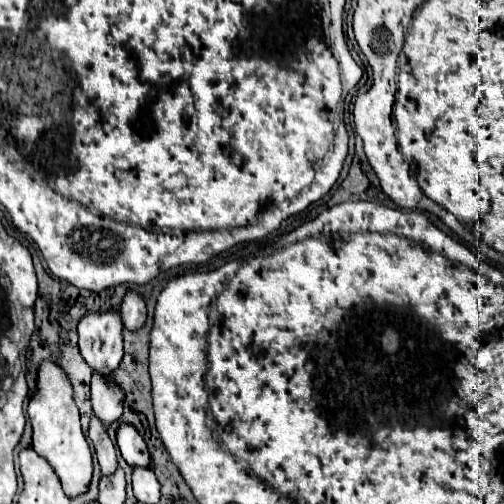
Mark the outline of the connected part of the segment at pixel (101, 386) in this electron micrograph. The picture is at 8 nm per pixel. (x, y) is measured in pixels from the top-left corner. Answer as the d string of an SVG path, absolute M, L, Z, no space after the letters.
M92 372L92 408L94 408L94 414L106 426L116 422L122 414L124 396L120 396L120 392L114 392L114 390L120 390L114 380L112 384L108 384L104 376L96 376L96 372Z

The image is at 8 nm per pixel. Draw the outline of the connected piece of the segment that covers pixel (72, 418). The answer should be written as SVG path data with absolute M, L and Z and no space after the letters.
M44 362L38 368L36 392L30 396L28 416L34 428L32 446L56 470L64 492L70 498L86 492L92 478L92 454L80 428L80 412L72 396L72 384L68 384L68 376L64 376L64 372L60 372L60 368L56 368L52 362Z

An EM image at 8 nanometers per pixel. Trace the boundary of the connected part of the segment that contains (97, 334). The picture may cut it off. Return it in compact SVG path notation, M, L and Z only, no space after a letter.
M110 308L98 314L86 314L78 322L80 354L90 368L110 376L122 360L122 330L120 312Z

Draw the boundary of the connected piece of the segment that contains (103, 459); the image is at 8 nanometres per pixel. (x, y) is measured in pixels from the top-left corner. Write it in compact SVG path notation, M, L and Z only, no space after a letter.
M92 416L92 420L90 420L88 434L90 434L90 440L96 448L96 456L98 456L102 474L112 474L116 470L116 464L118 464L116 450L114 450L110 436L108 436L108 430L104 428L104 424L100 424L100 420L96 420L96 416Z

